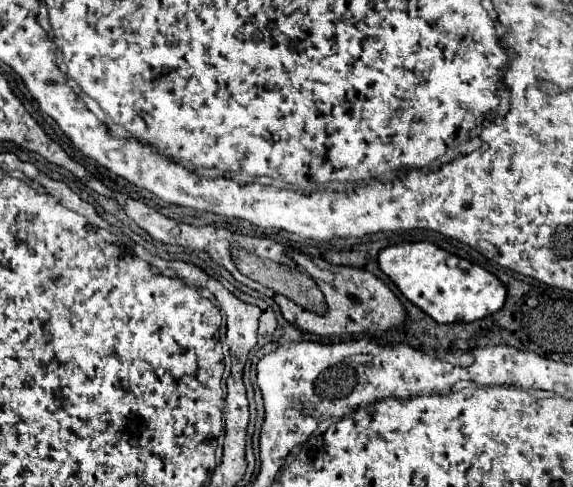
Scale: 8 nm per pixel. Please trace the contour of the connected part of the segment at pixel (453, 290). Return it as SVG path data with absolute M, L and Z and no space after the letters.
M430 241L398 243L378 253L378 265L402 295L428 313L436 323L478 321L502 309L506 287L492 273L466 259L460 259L458 267L448 267L446 257L448 253Z

